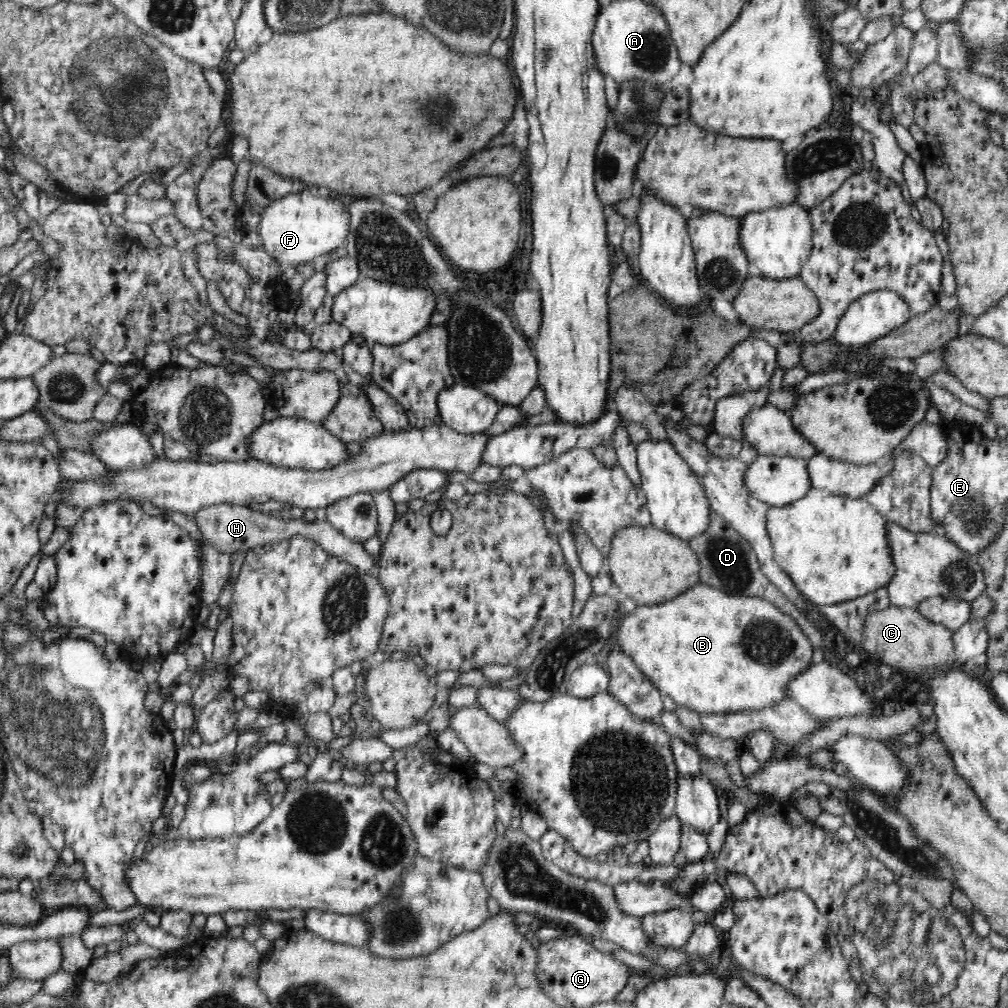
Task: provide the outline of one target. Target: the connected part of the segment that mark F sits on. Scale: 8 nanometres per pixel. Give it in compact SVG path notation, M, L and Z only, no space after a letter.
M306 188L273 200L260 215L257 229L263 240L262 248L279 266L301 267L316 256L324 256L346 245L350 218L344 204L340 200L322 198Z

